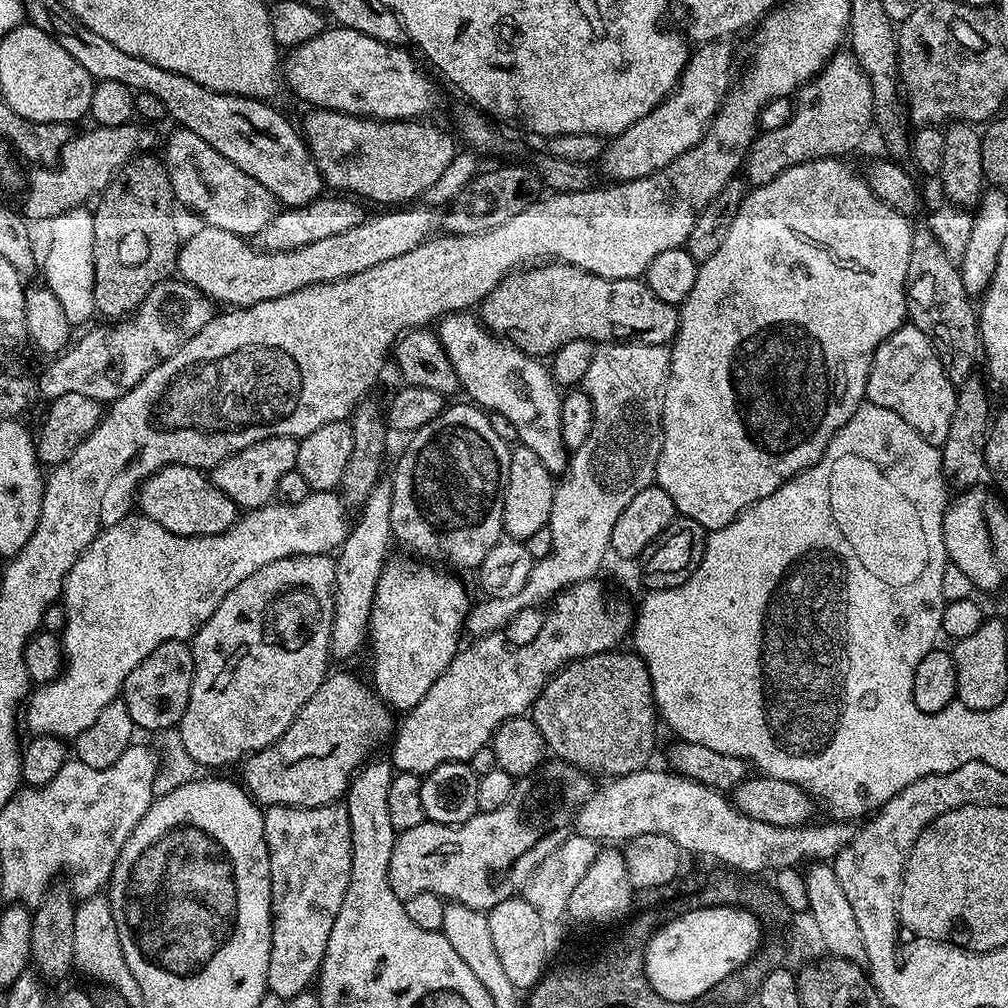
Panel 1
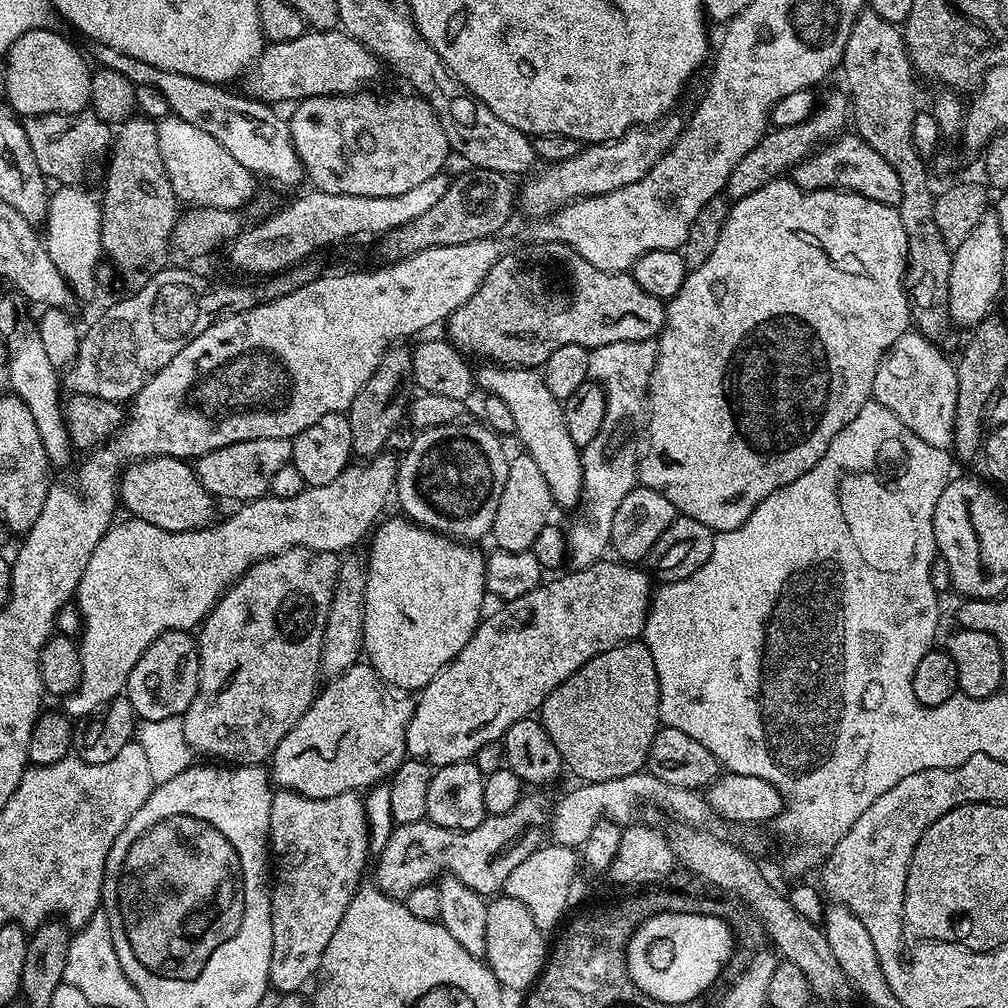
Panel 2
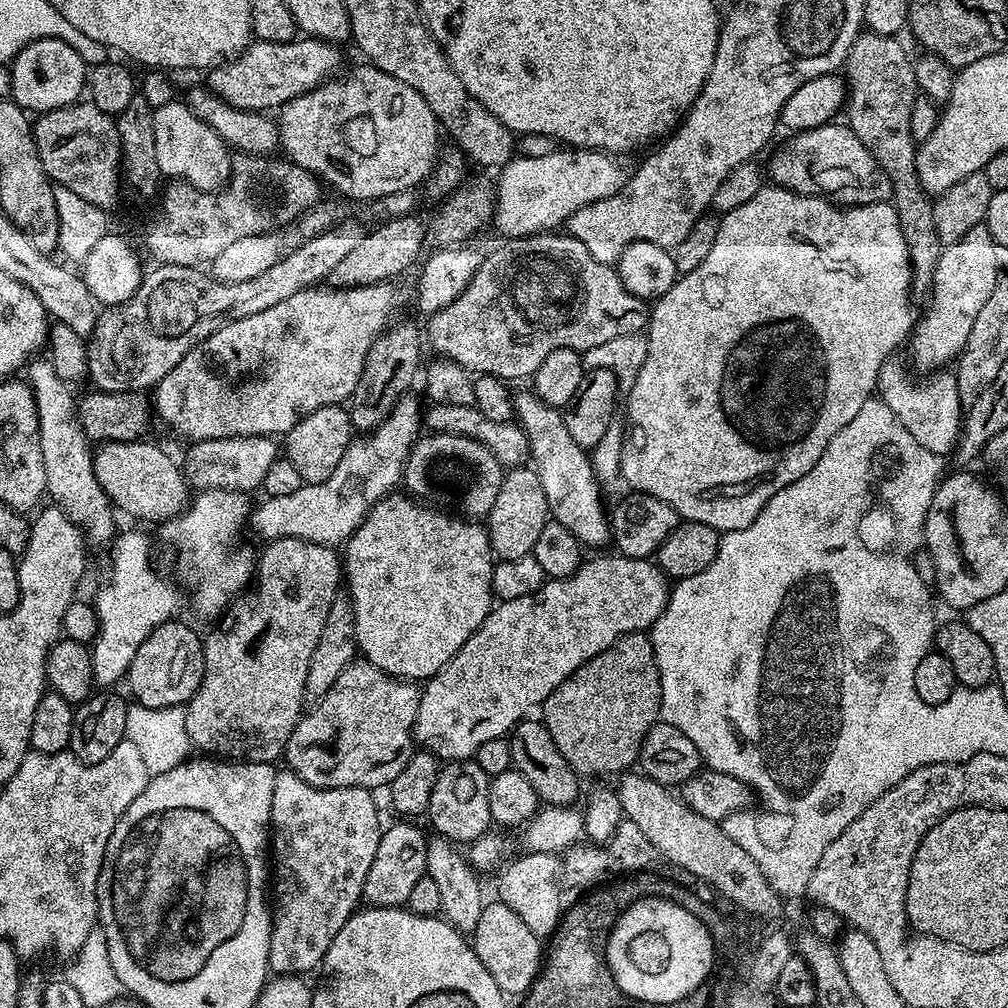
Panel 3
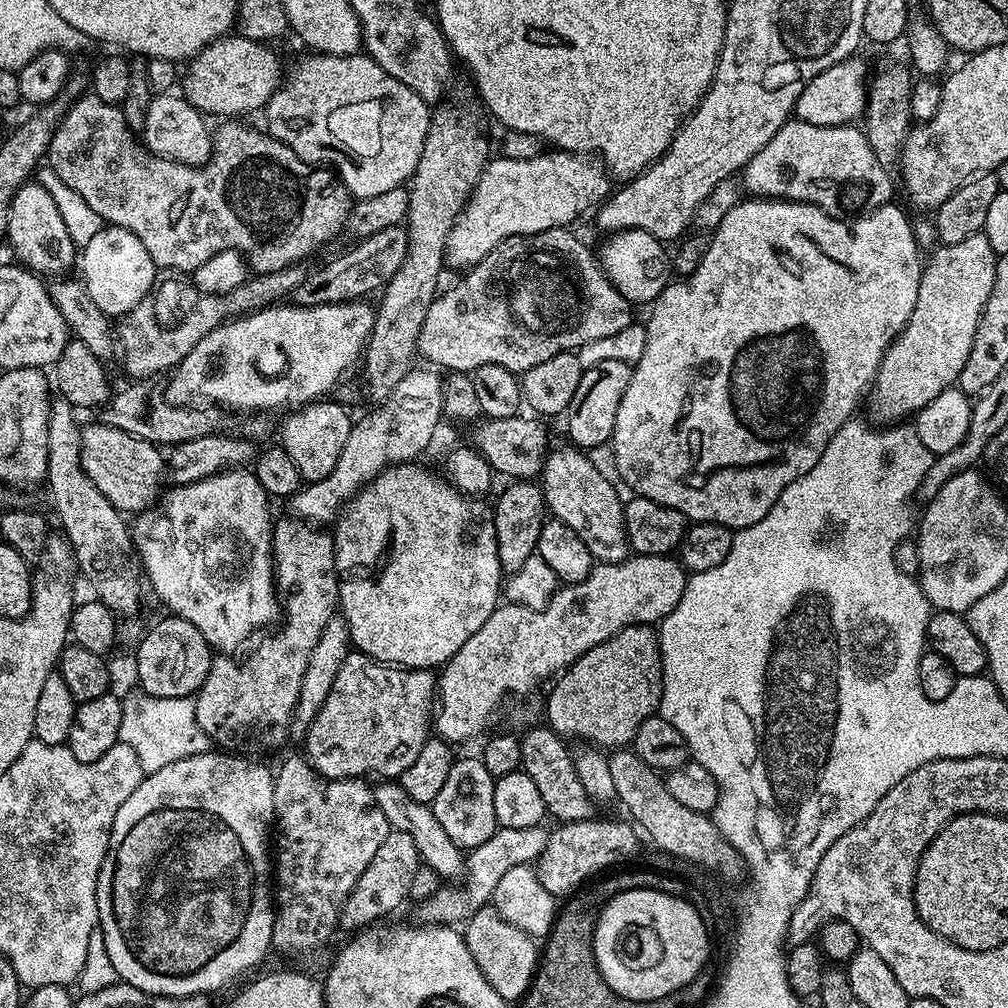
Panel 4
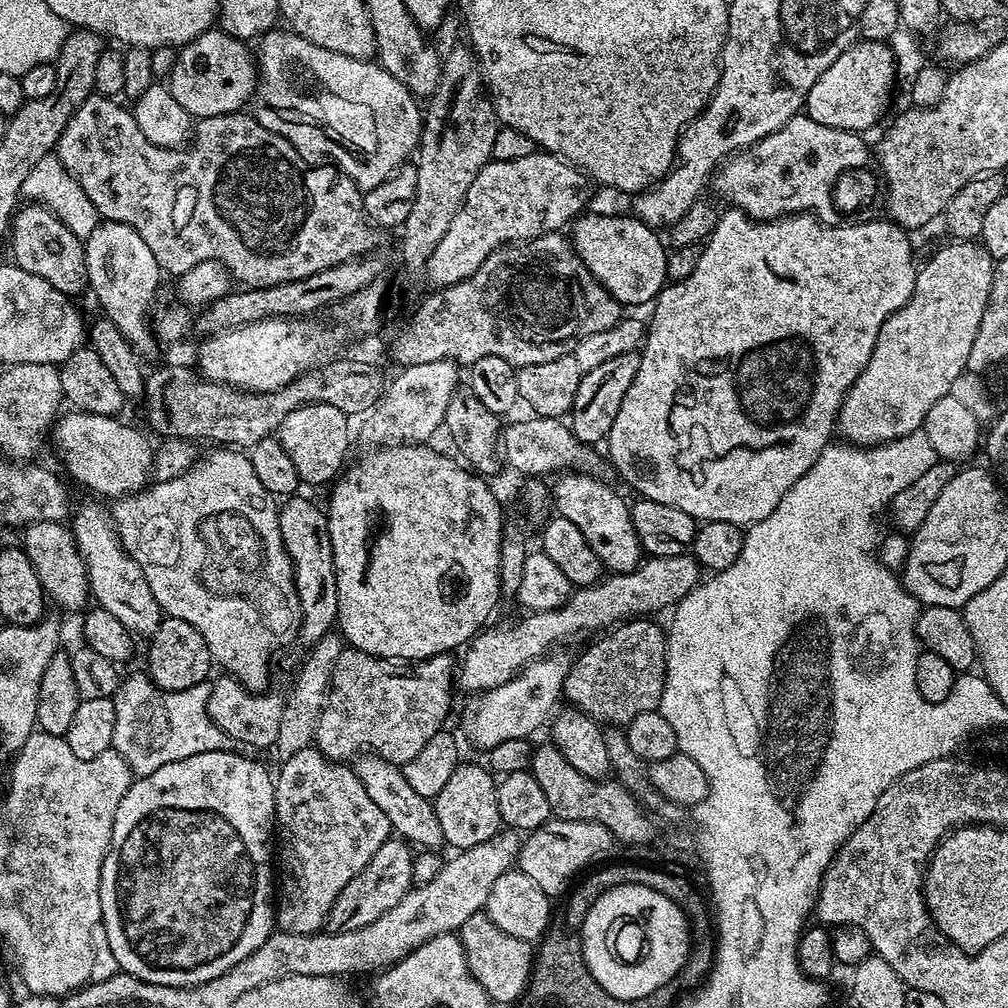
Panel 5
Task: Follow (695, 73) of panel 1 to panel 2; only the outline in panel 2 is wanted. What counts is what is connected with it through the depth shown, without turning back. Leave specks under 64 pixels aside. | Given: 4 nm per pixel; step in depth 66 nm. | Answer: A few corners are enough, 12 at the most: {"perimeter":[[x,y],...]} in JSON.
{"perimeter":[[669,114],[533,171],[519,211],[557,212],[646,178],[684,125]]}

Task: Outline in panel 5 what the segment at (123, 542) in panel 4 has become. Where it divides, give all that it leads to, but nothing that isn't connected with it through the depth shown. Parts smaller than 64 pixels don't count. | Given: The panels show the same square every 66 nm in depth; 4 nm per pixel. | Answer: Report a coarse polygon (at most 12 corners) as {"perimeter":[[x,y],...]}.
{"perimeter":[[96,504],[71,513],[91,599],[151,638],[150,582]]}

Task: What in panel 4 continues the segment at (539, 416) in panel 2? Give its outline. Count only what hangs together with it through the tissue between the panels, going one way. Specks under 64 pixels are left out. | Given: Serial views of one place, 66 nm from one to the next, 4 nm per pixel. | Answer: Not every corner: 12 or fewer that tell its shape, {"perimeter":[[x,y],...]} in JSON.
{"perimeter":[[587,451],[544,457],[547,511],[617,564],[630,549],[624,500]]}

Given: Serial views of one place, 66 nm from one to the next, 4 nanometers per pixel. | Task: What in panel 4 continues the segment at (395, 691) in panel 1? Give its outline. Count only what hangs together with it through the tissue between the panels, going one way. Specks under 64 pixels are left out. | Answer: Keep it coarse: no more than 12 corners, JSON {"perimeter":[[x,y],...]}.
{"perimeter":[[420,462],[335,521],[339,611],[439,669],[494,614],[493,509]]}

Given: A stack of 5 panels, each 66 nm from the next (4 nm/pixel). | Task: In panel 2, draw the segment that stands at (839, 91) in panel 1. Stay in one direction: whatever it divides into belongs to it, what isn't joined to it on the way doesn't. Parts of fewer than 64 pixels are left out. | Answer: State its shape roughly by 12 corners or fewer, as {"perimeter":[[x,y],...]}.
{"perimeter":[[843,91],[772,128],[728,179],[737,201],[781,179],[850,124]]}

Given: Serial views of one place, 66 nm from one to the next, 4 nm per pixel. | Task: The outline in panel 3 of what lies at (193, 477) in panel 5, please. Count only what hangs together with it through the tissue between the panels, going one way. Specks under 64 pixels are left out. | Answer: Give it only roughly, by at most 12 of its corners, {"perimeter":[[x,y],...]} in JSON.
{"perimeter":[[206,488],[159,525],[200,616],[253,583],[242,492]]}

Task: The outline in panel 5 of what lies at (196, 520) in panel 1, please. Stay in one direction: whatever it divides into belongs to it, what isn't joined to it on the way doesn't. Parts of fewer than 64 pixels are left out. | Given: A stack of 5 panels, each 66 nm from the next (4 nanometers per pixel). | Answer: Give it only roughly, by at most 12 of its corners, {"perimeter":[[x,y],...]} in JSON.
{"perimeter":[[114,416],[53,423],[69,474],[111,498],[149,487],[154,448]]}

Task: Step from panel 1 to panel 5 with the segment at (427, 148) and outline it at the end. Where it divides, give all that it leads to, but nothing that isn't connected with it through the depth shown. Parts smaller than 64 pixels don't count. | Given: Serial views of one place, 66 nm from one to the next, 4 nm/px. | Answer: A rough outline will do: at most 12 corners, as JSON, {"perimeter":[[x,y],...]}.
{"perimeter":[[265,32],[254,115],[362,190],[417,151],[379,62]]}

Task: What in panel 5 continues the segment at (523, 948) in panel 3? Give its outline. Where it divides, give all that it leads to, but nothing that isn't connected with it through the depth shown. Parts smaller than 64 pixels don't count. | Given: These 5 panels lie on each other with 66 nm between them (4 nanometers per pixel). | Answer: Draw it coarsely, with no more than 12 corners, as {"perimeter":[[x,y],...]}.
{"perimeter":[[484,910],[458,935],[470,974],[493,1005],[515,1005],[533,945]]}

